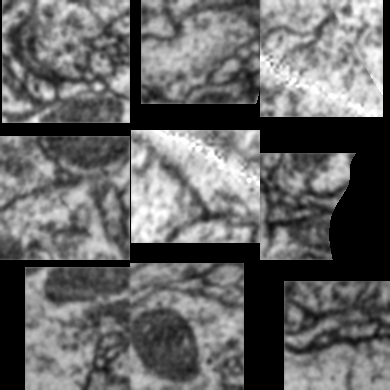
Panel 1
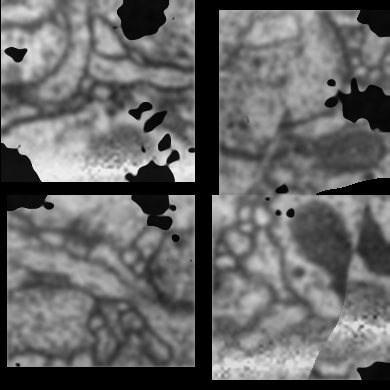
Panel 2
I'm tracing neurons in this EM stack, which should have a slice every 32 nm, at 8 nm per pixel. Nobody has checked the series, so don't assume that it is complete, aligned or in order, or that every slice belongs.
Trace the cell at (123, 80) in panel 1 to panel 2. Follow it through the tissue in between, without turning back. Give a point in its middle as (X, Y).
(264, 263)

